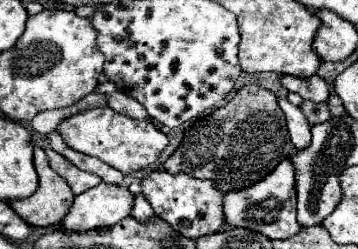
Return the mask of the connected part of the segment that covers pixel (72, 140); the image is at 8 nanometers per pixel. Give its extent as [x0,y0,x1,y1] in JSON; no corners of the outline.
[56,108,168,174]

